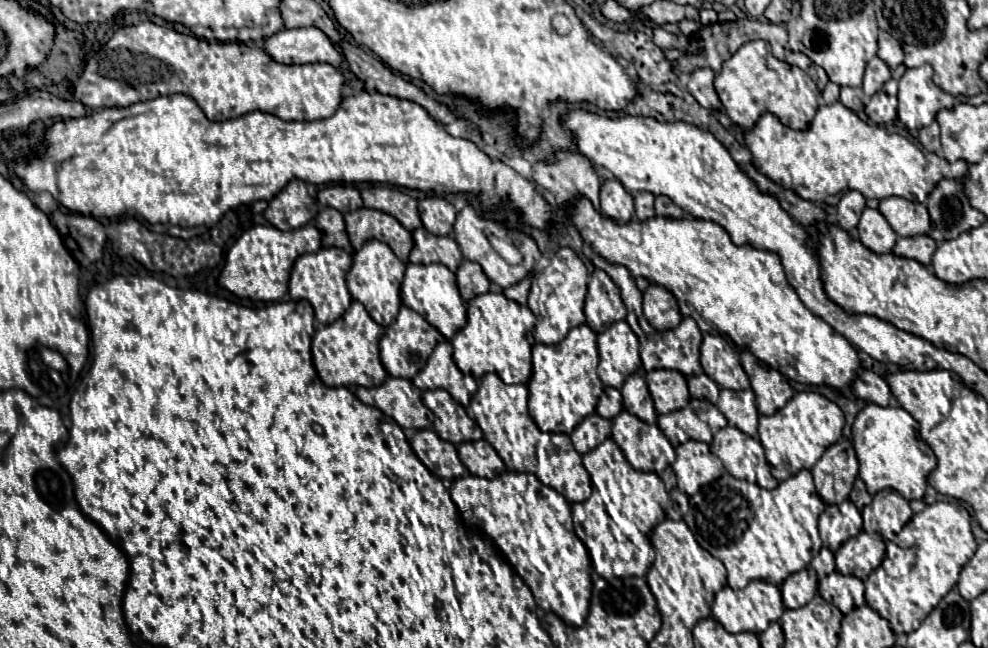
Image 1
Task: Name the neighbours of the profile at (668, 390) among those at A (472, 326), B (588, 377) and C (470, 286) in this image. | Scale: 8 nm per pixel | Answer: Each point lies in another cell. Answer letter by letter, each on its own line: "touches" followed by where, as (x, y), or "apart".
A: apart
B: apart
C: apart

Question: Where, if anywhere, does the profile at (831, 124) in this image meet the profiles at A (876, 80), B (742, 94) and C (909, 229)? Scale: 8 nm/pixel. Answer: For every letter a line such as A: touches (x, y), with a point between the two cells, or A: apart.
A: apart
B: touches (782, 121)
C: touches (904, 198)

